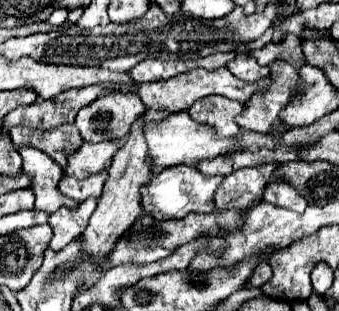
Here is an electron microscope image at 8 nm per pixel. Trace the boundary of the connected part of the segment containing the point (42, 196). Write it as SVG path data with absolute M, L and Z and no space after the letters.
M20 148L20 156L24 160L24 172L32 178L32 190L36 194L36 210L44 210L48 214L58 208L76 208L78 202L60 194L58 182L64 176L60 164L56 164L50 156L36 148Z

